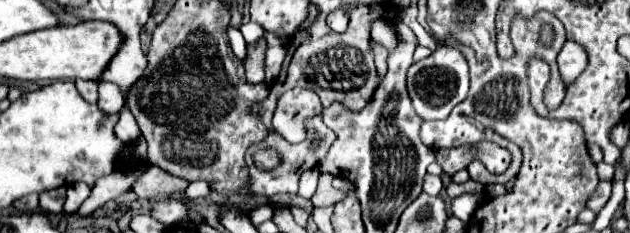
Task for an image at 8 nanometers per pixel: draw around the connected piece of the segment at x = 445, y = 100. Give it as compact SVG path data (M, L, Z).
M440 44L428 58L414 62L406 74L406 90L416 114L424 120L444 120L468 94L468 62L456 50Z

